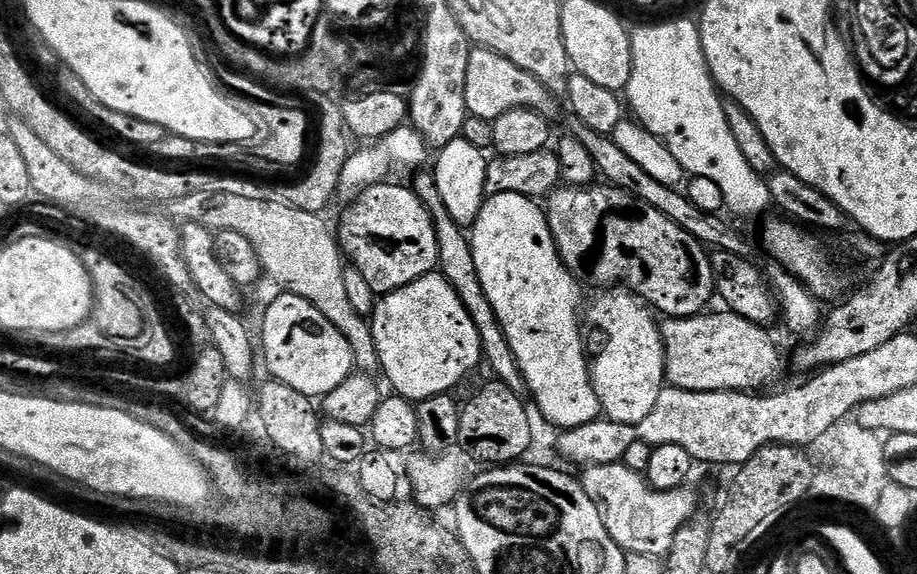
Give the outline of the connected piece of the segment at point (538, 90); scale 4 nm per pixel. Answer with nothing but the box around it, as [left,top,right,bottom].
[466,46,557,121]

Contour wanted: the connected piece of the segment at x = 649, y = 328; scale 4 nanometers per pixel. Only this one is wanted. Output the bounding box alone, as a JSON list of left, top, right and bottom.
[586,290,666,424]

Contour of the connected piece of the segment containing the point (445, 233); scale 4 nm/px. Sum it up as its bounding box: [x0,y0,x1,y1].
[414,170,526,393]

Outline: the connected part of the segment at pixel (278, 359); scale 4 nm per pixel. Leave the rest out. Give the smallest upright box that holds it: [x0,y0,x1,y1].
[262,292,354,398]

